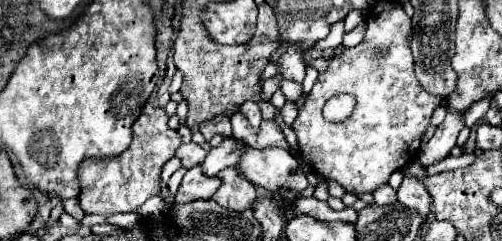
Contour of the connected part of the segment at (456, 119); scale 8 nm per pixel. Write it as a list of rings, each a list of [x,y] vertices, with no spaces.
[[[446,113],[446,119],[442,121],[442,125],[436,127],[434,137],[420,147],[420,163],[424,167],[430,167],[450,155],[450,149],[456,145],[456,137],[462,127],[462,113]]]

